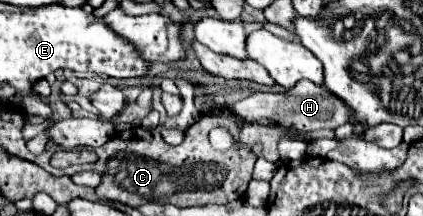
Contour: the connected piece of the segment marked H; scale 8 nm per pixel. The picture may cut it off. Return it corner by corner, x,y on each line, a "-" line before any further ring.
299,81
297,87
293,87
291,91
285,91
285,93
253,93
253,95
237,101
229,109
231,109
231,113
235,113
239,117
247,117
247,119
255,119
255,121
267,119
281,127
295,129
299,133
317,131
317,129
337,129
337,127
345,125
347,119
351,117
351,111
347,111
347,107
343,107
343,103
339,103
339,99
335,99
335,95
331,95
325,87
315,87
315,83
311,83
311,81

